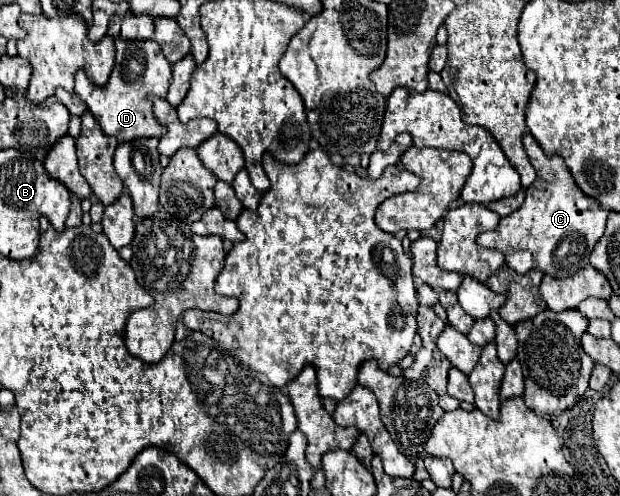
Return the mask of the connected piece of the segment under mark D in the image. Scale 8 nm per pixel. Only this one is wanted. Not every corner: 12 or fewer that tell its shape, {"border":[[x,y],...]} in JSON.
{"border":[[153,41],[121,43],[105,87],[75,75],[103,133],[119,143],[161,137],[153,97],[171,65]]}

